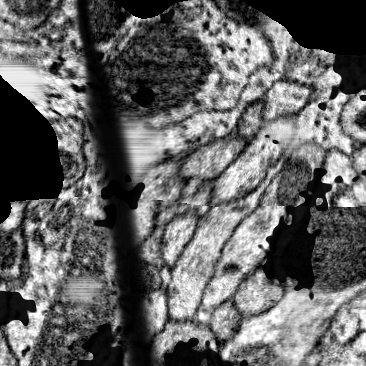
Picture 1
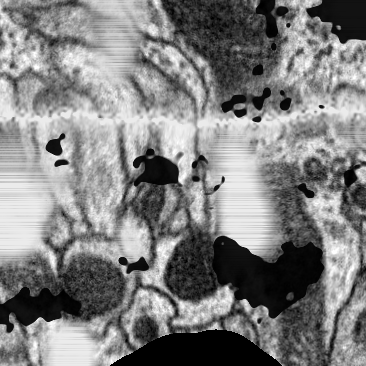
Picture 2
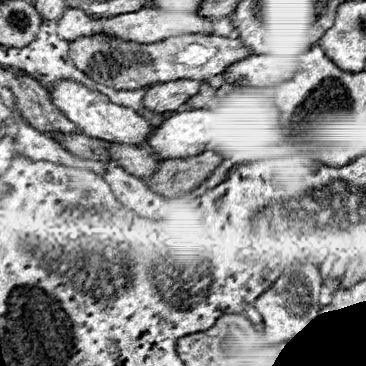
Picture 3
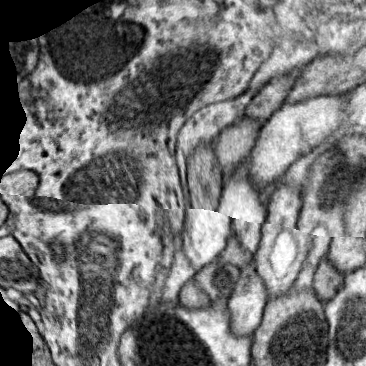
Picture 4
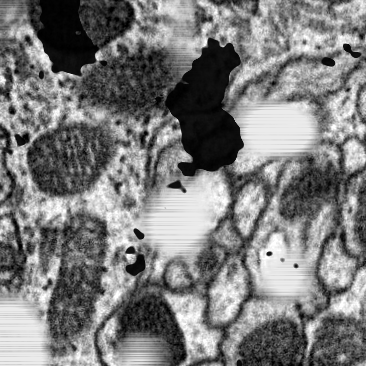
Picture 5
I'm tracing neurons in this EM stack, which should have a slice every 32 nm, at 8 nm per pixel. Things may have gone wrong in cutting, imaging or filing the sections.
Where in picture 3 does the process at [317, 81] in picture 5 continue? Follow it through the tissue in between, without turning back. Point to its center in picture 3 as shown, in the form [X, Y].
[35, 103]

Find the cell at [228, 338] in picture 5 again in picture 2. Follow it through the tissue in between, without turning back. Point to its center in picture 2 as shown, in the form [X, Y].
[99, 279]

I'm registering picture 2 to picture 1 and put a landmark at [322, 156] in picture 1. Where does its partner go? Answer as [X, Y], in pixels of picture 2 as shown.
[19, 84]

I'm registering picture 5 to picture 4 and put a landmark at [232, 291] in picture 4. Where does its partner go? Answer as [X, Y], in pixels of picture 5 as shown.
[214, 277]

